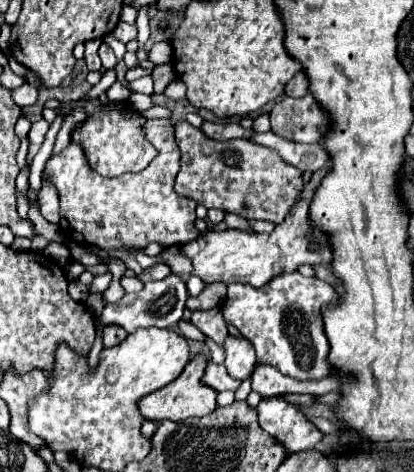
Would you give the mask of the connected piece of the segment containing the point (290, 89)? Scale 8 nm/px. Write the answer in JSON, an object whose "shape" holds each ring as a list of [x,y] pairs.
{"shape":[[[299,71],[287,85],[285,85],[285,95],[289,97],[303,97],[309,91],[309,81],[305,71]]]}

